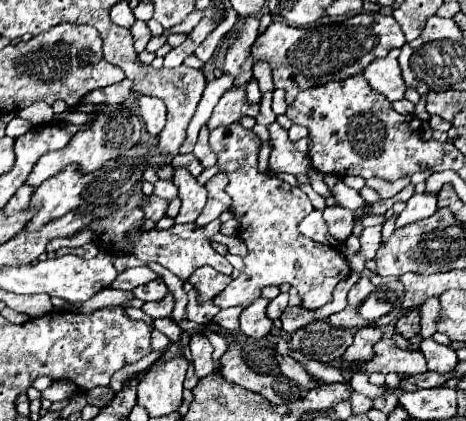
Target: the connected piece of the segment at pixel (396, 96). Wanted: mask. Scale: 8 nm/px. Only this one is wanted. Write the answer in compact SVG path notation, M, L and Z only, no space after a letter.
M394 48L394 50L388 52L388 56L374 60L364 70L364 78L370 82L370 86L374 90L378 90L380 94L386 94L386 98L390 98L392 102L402 100L406 90L408 90L404 80L402 80L398 54L400 54L400 50Z

